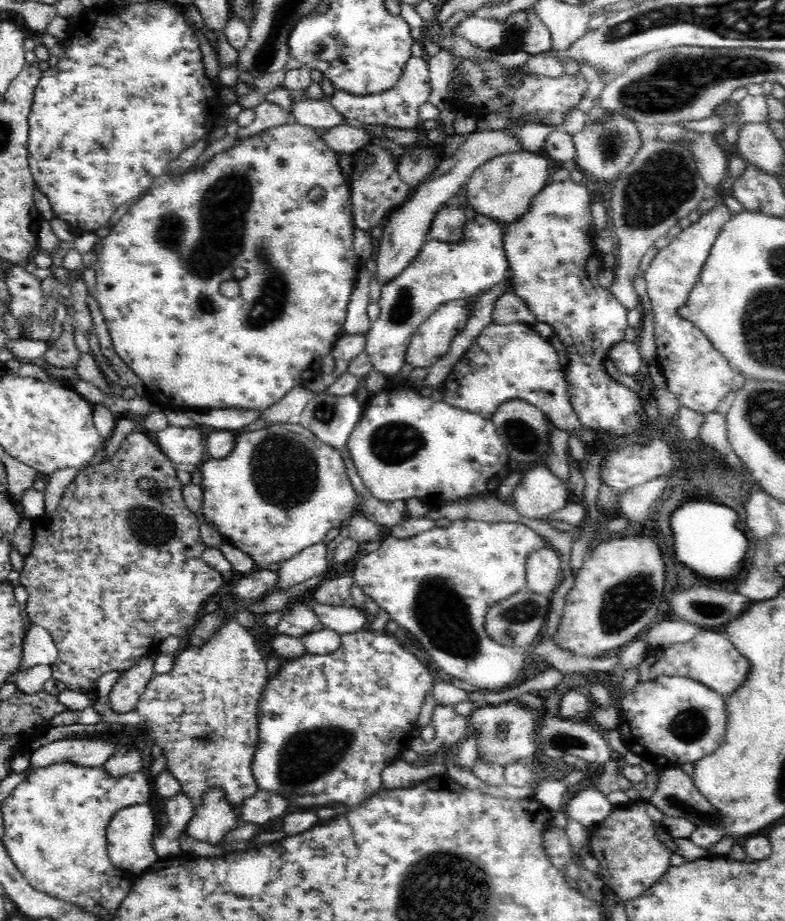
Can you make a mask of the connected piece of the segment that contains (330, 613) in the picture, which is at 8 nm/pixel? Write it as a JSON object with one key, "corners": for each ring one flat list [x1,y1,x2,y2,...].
{"corners":[[322,603,311,604,311,607,322,625,340,636,362,631,368,624,368,618,356,607,346,608]]}

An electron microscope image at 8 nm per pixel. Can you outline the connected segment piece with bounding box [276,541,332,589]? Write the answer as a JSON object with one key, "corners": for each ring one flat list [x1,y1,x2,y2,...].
{"corners":[[320,541,307,546,296,556,285,560,278,568,278,582,276,587,290,588,292,585,306,582,313,576,325,576,330,571,332,563,328,561,326,542]]}

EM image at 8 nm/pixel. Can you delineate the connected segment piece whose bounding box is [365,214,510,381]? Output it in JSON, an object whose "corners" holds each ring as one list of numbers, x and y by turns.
{"corners":[[477,214,473,220,464,224,464,240,451,243,442,240,426,241,418,256,404,268,398,277,382,285,379,317,372,323,366,335,365,351,370,355,373,368,387,379,396,376,404,366,408,343,418,327,440,306,450,300,467,299,478,295,503,282,509,275,508,261,503,247,504,228,494,219]]}

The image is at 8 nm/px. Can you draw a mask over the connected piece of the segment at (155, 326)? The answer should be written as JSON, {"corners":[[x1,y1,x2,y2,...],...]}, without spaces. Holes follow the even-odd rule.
{"corners":[[300,123,278,125,267,128,260,134,252,136,248,139,242,139,239,145,232,147,229,151,217,150,216,155,212,157,205,165,189,170,184,175,174,175,169,178,164,178,160,182,157,182,154,186,151,186,145,195,133,204,128,212,124,214,122,219,117,222,116,225,112,226,110,233,103,238,102,251,97,256,96,264,93,270,95,271,96,278,96,296,94,297,98,301,101,313,105,318,105,323,109,330,113,348,116,354,138,375,138,378,145,384,147,390,148,399,152,402,153,408,157,409,178,409,178,410,206,410,206,408,244,408,248,410,266,410,273,404,276,404,283,396,288,394,289,390,294,387,304,385,308,377,314,374,322,359,328,355,333,349,334,343,339,337,344,334,343,326,345,323,348,303,350,302,350,295,354,288,354,282,356,282,356,274,358,274,359,264,362,262,356,253,354,252,353,240,354,240,354,216,353,216,353,205,351,200,351,188,348,187,347,179,343,174,342,168,340,167,341,156,336,153,326,142,323,140,322,129,315,129,311,126,304,126],[314,186,320,186,324,189,324,198,317,203,312,202,308,197,308,192,314,188],[236,268,244,268,248,274,240,280,236,280,234,276,234,270],[224,280,236,280,242,288,240,296,236,298,232,297,230,300,226,296,220,294,220,284]]}

